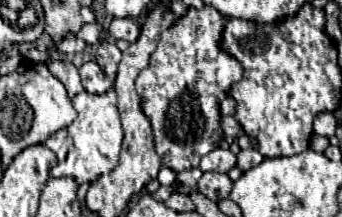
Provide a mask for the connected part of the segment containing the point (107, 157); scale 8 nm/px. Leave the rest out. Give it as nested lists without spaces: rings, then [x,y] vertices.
[[[114,90],[98,96],[98,94],[76,94],[72,98],[74,110],[78,112],[78,118],[67,127],[68,137],[72,139],[66,159],[54,166],[50,174],[53,177],[73,177],[76,184],[92,182],[104,172],[110,172],[118,164],[118,154],[122,146],[122,124],[118,116],[116,106],[116,94]]]

